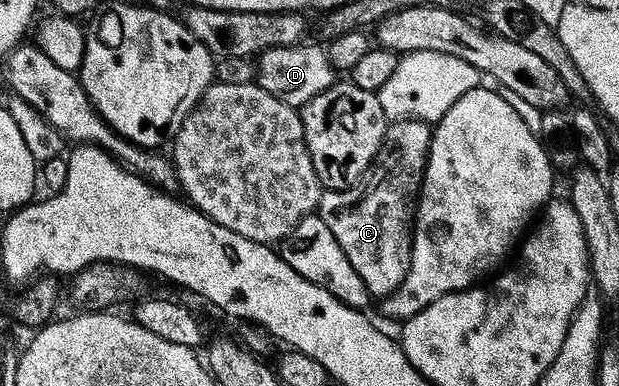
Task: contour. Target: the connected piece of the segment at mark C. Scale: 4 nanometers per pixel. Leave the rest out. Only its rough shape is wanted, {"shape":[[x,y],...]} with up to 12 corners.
{"shape":[[391,121],[362,195],[318,217],[378,300],[410,267],[431,123]]}

